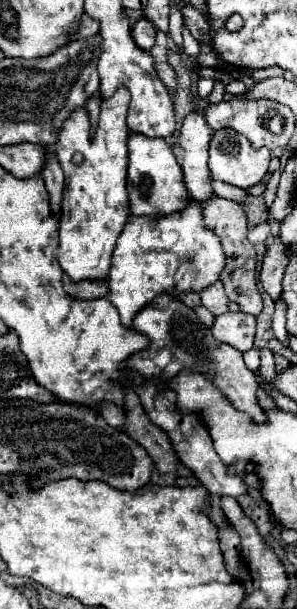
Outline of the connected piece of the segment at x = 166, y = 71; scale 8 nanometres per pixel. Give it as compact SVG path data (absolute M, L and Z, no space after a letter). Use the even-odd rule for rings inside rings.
M155 63L155 69L163 83L170 89L177 87L177 77L172 67L167 63Z

